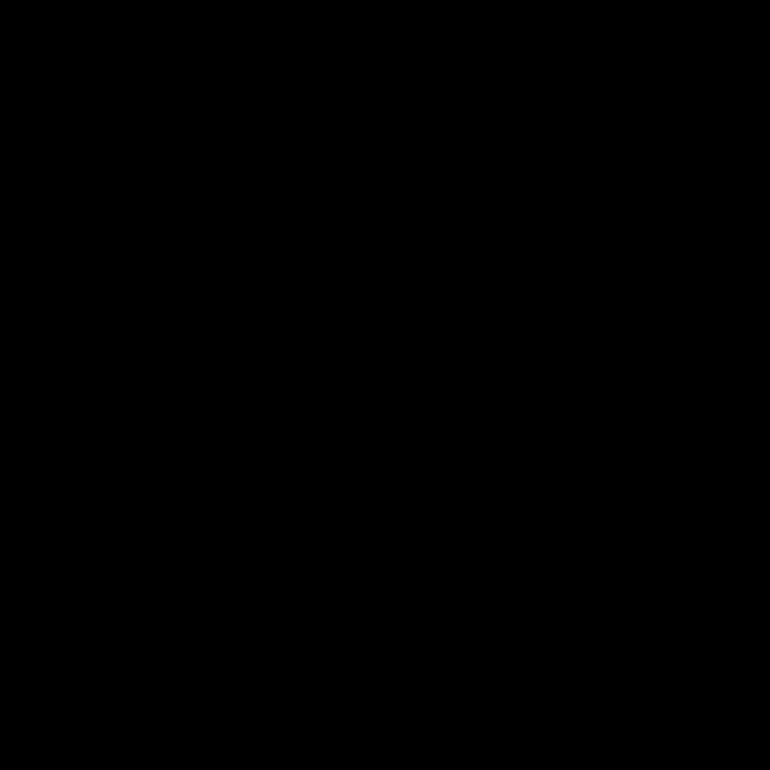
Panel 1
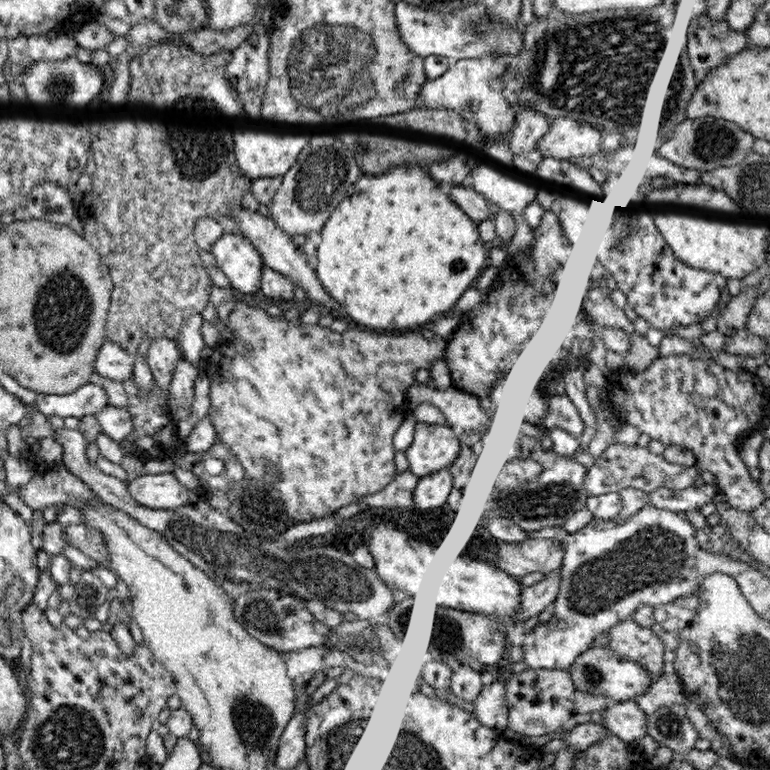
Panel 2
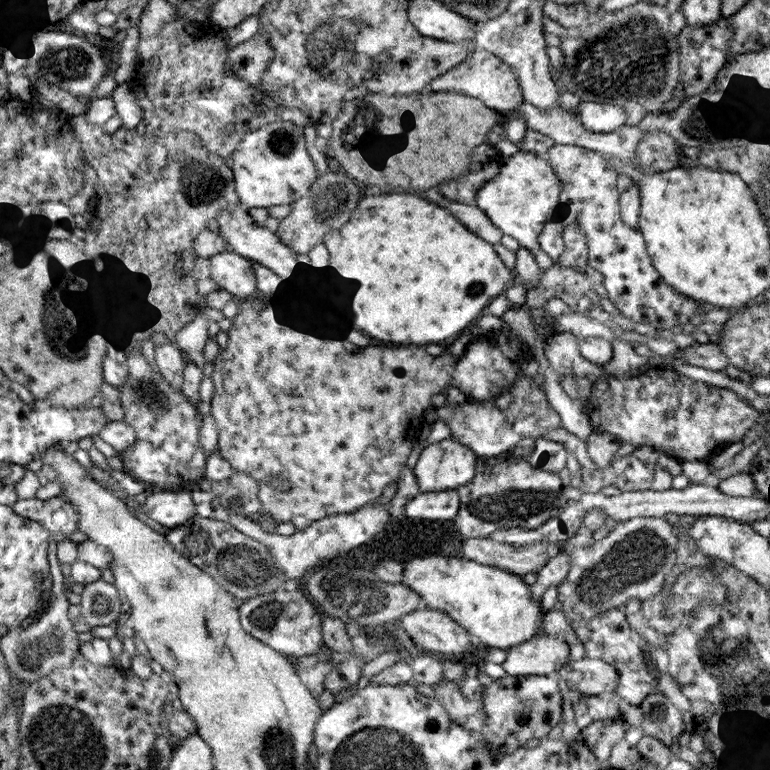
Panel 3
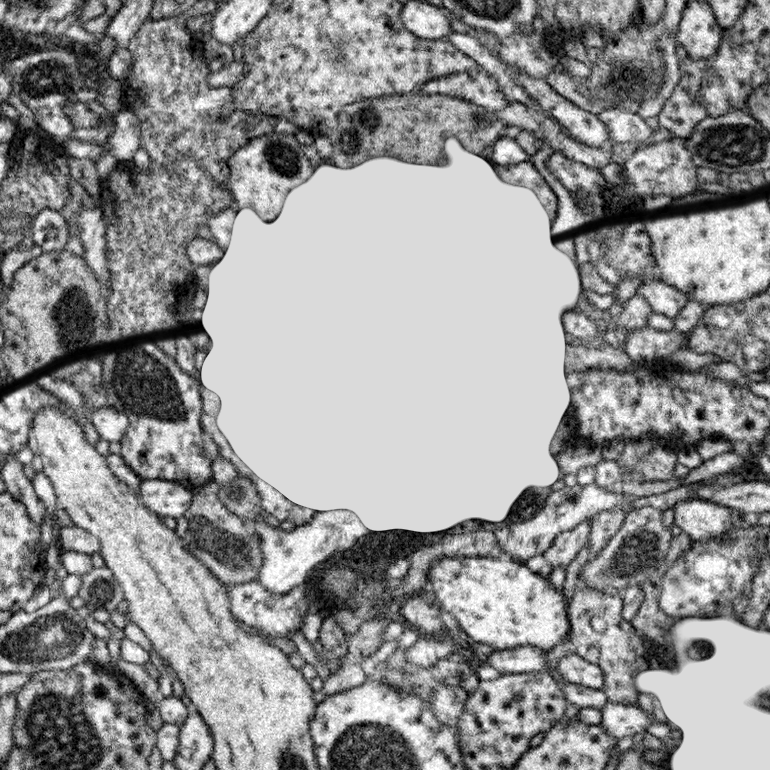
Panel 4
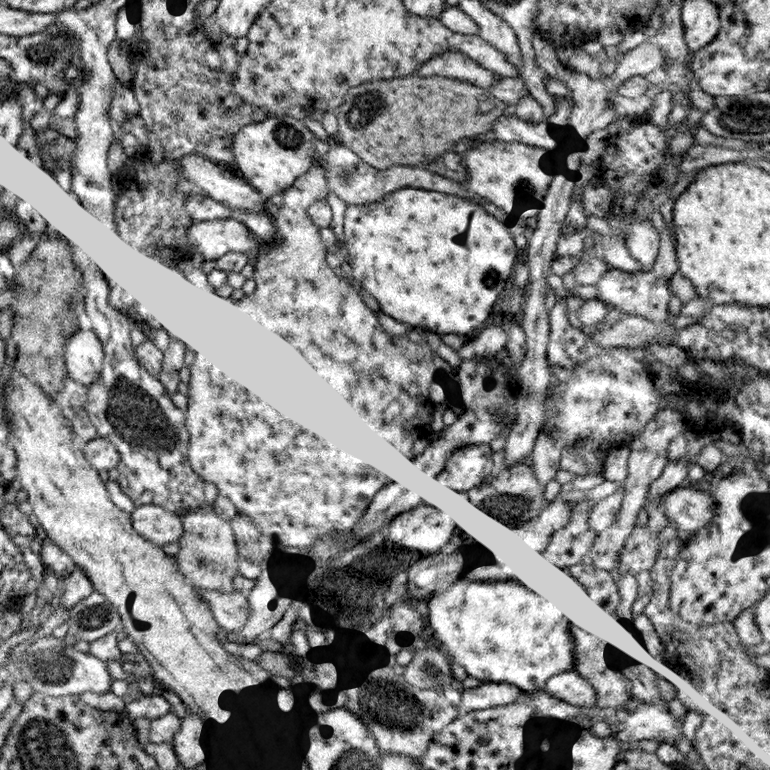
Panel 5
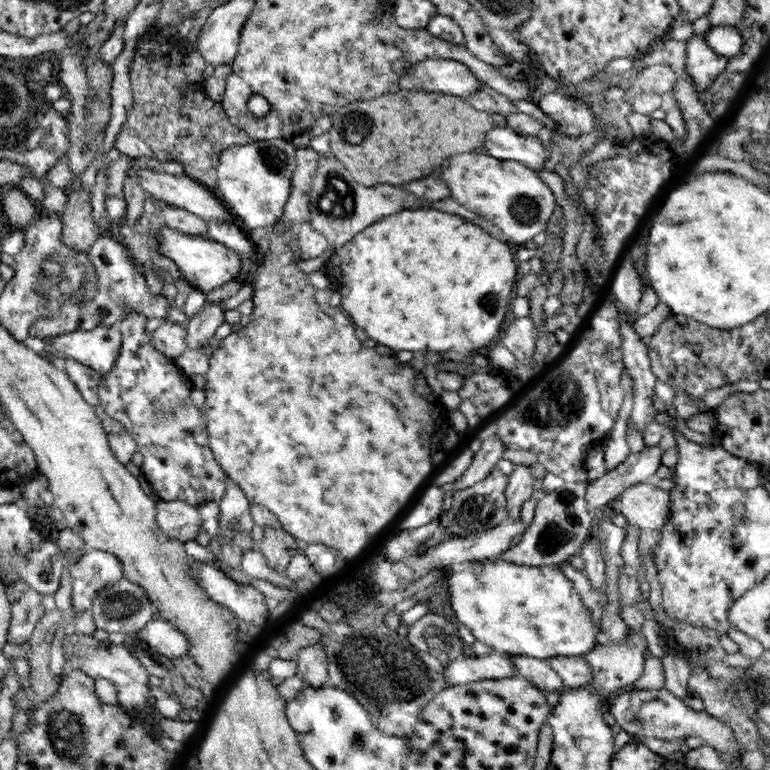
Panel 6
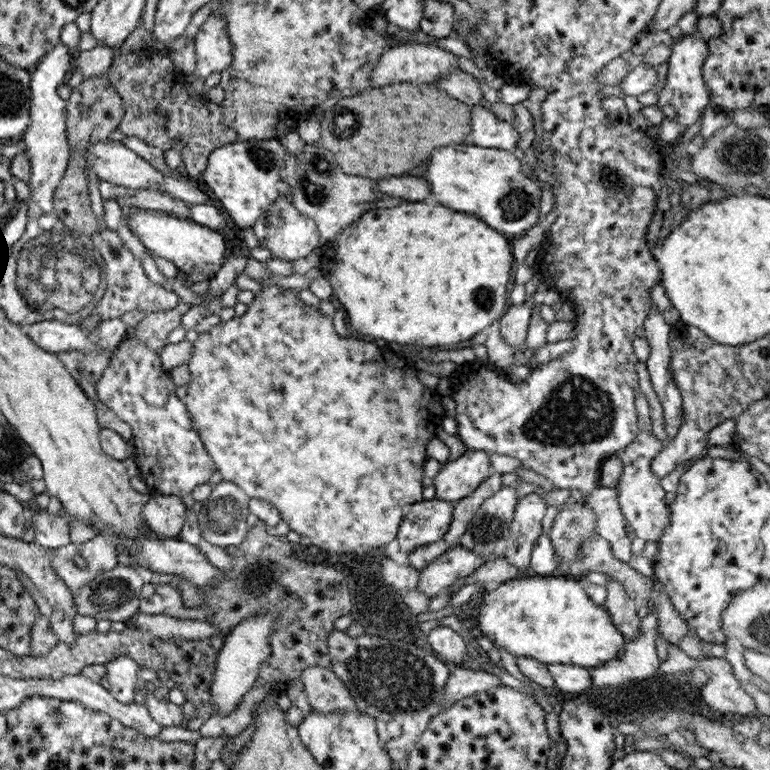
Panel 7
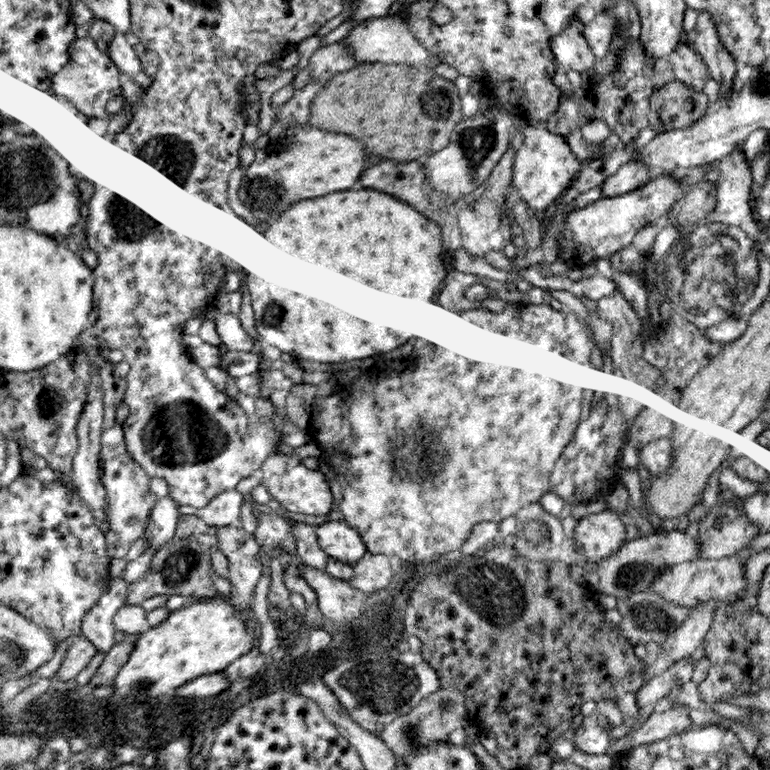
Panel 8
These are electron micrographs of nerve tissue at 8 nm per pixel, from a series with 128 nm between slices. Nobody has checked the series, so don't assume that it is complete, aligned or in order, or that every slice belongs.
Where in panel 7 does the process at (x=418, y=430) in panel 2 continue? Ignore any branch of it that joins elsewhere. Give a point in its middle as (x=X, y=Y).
(x=457, y=479)

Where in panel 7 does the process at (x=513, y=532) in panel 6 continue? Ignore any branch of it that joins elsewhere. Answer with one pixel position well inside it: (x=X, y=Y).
(x=434, y=579)

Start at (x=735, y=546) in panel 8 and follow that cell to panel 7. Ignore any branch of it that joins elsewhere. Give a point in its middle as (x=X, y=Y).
(x=50, y=530)

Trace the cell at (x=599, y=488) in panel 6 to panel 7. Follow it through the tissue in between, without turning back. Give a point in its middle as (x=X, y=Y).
(x=716, y=382)

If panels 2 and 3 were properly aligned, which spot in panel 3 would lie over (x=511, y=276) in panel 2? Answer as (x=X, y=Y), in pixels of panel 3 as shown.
(x=522, y=298)

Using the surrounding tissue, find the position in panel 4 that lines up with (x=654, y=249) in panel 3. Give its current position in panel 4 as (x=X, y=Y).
(x=649, y=231)

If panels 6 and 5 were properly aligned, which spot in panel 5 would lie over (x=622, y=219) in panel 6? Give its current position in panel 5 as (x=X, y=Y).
(x=620, y=192)

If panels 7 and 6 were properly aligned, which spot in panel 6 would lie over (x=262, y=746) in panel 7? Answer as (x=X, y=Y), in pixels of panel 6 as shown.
(x=243, y=730)

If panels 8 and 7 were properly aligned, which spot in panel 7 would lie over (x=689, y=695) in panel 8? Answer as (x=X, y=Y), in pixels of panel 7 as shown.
(x=65, y=664)

